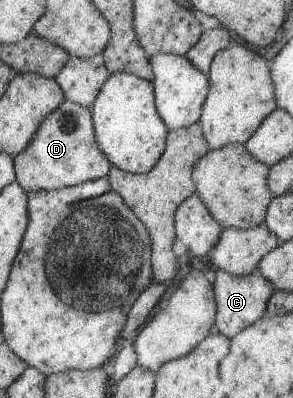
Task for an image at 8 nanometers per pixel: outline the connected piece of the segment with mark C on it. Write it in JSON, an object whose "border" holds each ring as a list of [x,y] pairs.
{"border":[[[221,269],[214,270],[214,273],[215,280],[212,287],[214,290],[216,315],[214,316],[215,322],[213,327],[214,331],[230,339],[252,322],[265,316],[267,301],[274,293],[275,288],[269,281],[257,274],[257,270],[253,270],[253,274],[249,273],[242,277],[230,275]]]}

